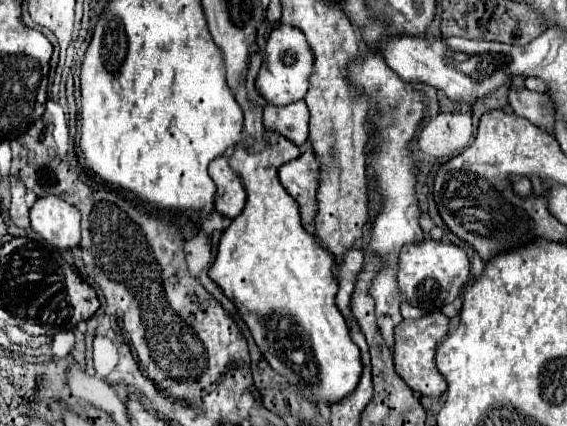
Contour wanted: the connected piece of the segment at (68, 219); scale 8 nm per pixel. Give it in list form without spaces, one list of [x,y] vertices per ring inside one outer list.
[[[49,195],[37,199],[31,207],[31,229],[59,249],[79,247],[79,219],[79,211],[61,197]]]

